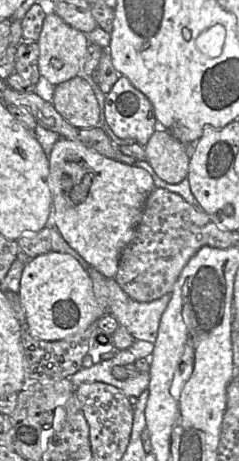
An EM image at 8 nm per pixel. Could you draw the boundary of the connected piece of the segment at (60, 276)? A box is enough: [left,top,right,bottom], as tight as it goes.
[18,250,106,341]

